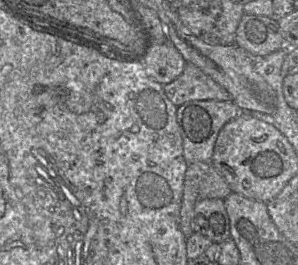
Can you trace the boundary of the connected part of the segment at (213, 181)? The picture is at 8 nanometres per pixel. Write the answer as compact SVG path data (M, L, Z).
M211 162L188 163L179 210L179 226L184 236L187 238L194 233L192 218L194 206L198 200L224 199L230 192L228 183Z

